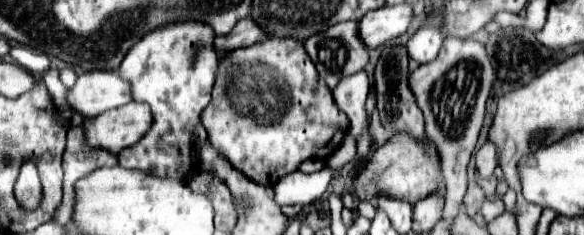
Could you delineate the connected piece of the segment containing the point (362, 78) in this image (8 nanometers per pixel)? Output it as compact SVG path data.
M365 71L353 73L349 77L343 77L335 89L331 89L335 105L349 117L351 129L349 133L359 139L361 131L367 125L367 115L365 115L365 99L369 93L369 79Z

